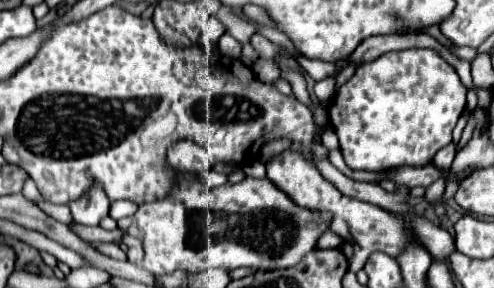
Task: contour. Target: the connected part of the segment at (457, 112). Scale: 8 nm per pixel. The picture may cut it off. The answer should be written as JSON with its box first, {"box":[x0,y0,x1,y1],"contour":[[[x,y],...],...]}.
{"box":[328,49,464,171],"contour":[[[406,49],[380,55],[372,63],[360,65],[354,75],[340,87],[328,105],[328,119],[340,137],[340,151],[350,169],[382,171],[400,165],[428,165],[438,149],[452,141],[452,129],[464,111],[464,85],[436,51]]]}

